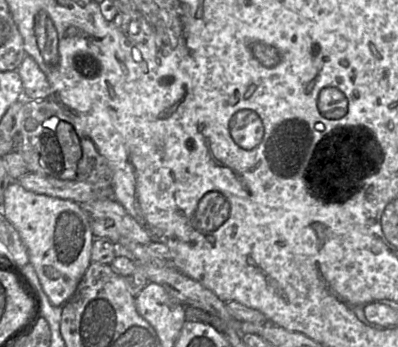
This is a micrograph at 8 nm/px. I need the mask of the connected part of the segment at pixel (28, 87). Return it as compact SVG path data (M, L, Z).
M25 55L17 69L23 84L23 99L40 100L50 97L51 87L36 61Z

